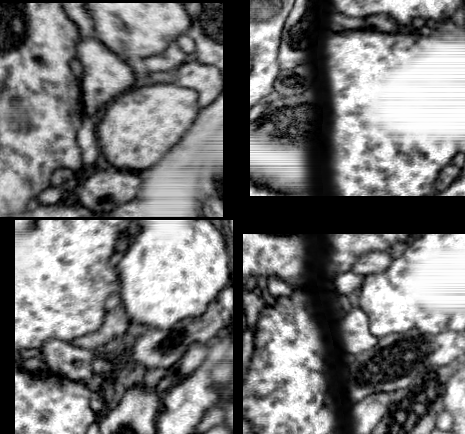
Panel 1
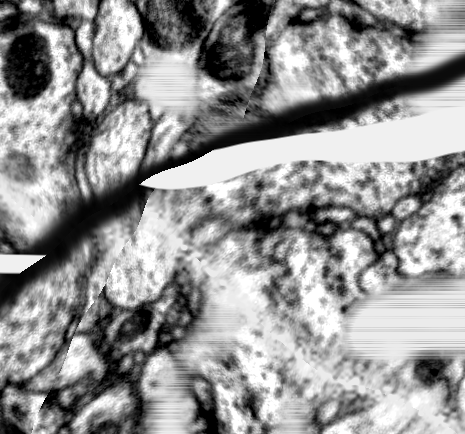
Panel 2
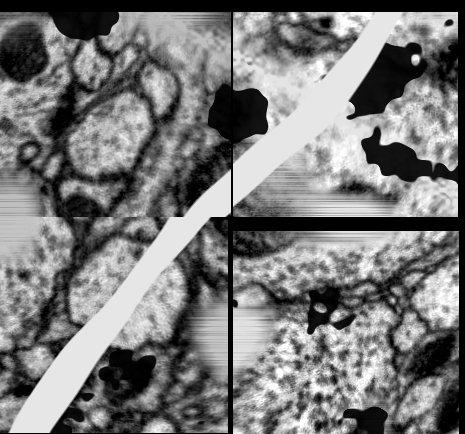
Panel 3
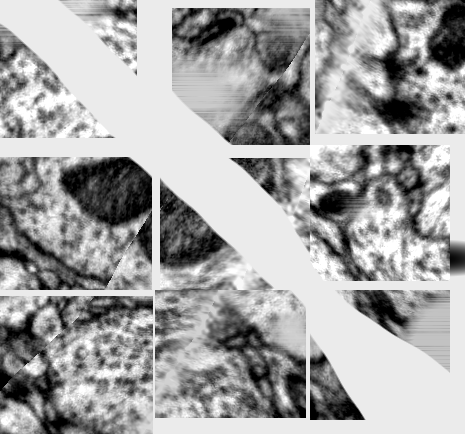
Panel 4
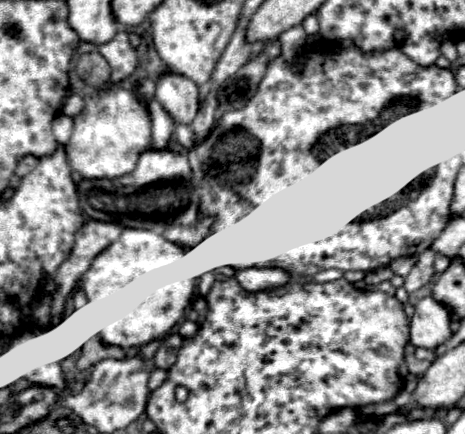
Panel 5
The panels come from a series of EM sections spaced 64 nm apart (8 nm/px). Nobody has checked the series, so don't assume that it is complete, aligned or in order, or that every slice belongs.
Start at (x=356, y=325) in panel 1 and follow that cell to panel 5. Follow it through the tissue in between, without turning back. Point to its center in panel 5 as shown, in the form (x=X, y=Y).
(x=432, y=325)

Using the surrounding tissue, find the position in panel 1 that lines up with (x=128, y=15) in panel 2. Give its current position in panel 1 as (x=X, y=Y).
(x=170, y=8)

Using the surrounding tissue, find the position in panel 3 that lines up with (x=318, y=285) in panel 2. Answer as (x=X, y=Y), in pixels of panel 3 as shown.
(x=354, y=346)

